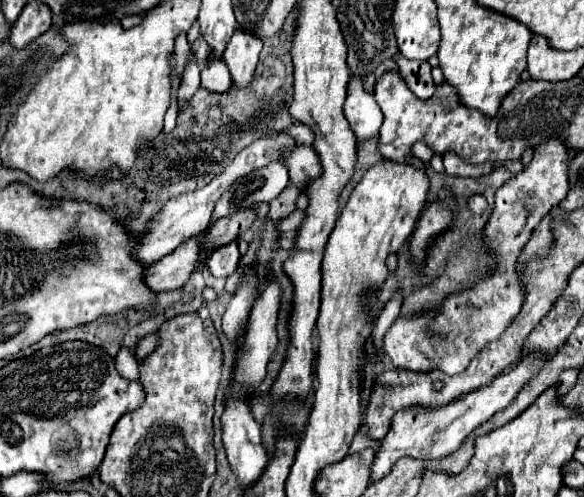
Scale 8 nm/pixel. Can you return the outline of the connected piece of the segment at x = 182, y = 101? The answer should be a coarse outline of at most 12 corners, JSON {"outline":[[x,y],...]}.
{"outline":[[193,54],[177,90],[177,112],[183,112],[199,88],[199,66]]}

